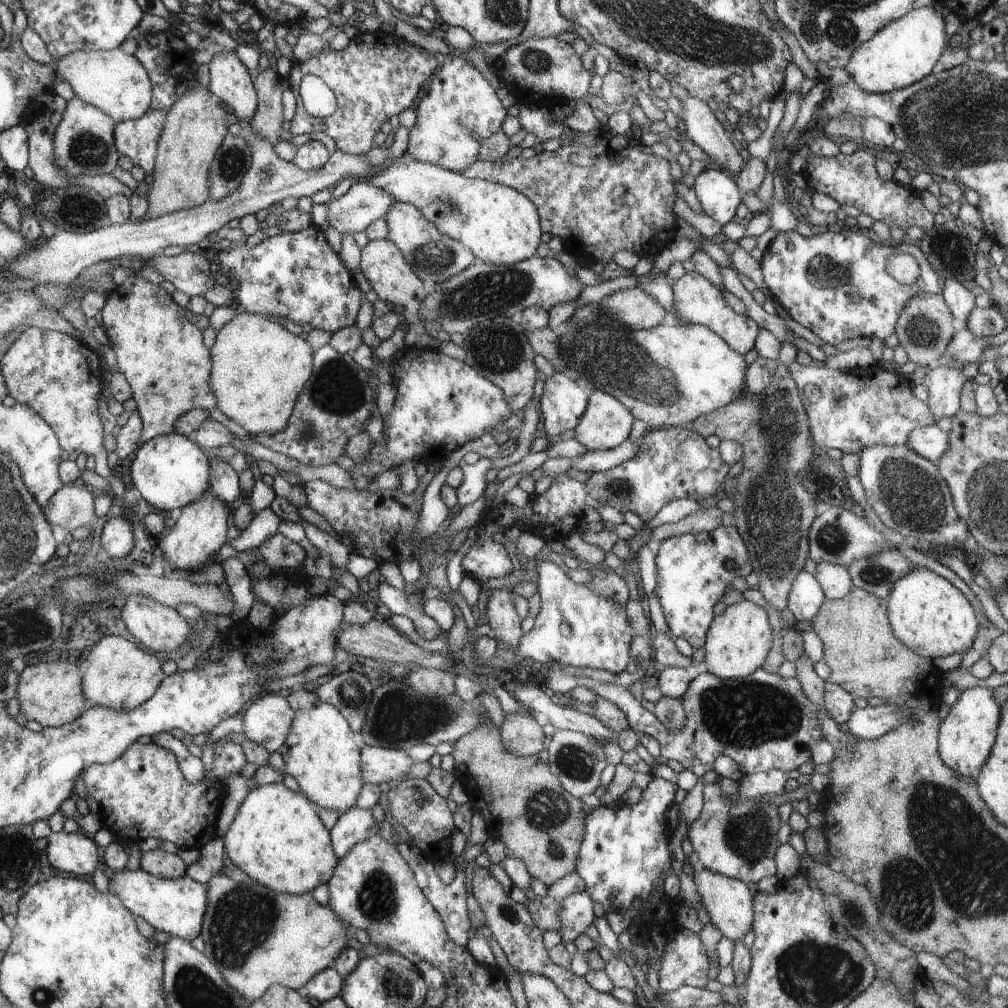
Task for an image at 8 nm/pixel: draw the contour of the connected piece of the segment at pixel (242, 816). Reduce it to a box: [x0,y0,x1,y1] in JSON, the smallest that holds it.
[223,782,339,896]

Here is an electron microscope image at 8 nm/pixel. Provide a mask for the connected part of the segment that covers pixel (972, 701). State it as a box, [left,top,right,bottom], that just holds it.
[938,688,1001,780]

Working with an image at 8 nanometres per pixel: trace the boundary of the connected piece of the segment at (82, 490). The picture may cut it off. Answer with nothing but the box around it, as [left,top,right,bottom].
[43,483,97,531]

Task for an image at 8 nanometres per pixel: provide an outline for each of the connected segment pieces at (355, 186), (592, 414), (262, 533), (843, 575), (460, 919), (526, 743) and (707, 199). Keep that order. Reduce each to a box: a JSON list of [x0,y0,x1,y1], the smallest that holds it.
[[323,180,396,234],[574,391,634,451],[228,508,281,553],[815,563,853,599],[398,843,484,948],[499,712,544,757],[693,165,743,225]]

